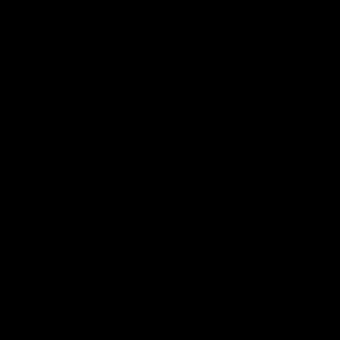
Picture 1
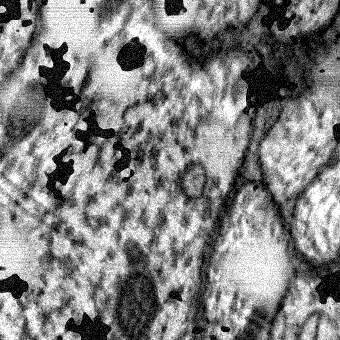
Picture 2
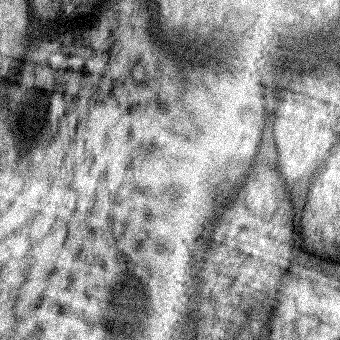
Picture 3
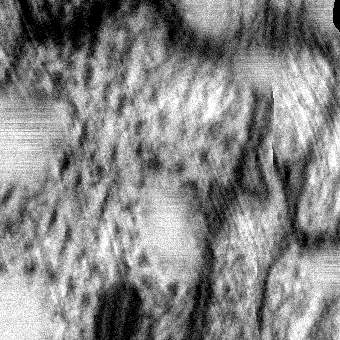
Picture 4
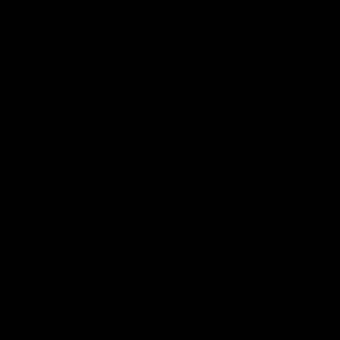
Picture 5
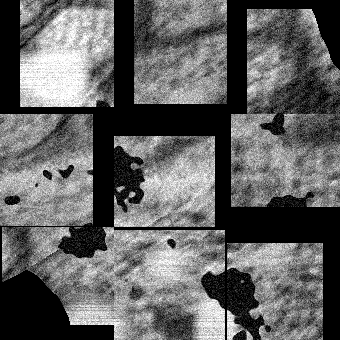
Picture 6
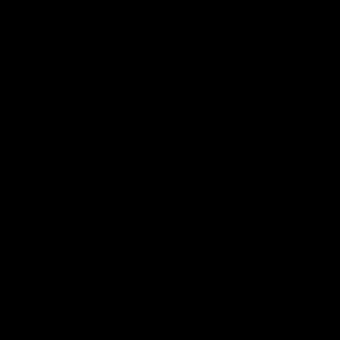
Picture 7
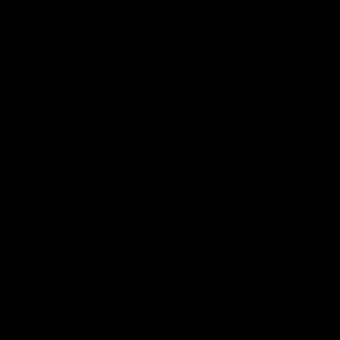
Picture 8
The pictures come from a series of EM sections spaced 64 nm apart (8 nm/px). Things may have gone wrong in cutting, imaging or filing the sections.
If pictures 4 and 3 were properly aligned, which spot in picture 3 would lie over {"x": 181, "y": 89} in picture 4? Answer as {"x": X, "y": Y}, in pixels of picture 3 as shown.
{"x": 174, "y": 77}

